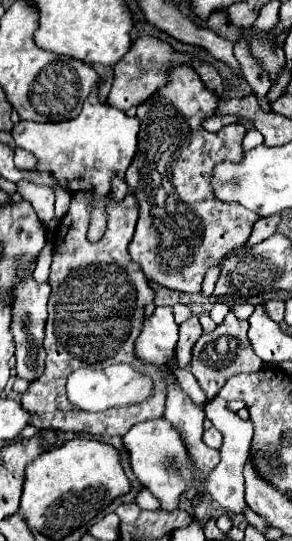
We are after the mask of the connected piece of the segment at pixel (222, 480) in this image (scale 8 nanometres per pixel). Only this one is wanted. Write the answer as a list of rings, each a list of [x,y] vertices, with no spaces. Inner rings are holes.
[[[215,397],[207,403],[207,419],[211,419],[213,425],[223,433],[223,447],[221,447],[221,463],[215,471],[211,471],[211,475],[205,483],[205,491],[225,511],[235,513],[235,515],[243,515],[243,511],[247,509],[245,487],[243,487],[243,465],[245,465],[245,459],[249,455],[249,447],[251,447],[253,425],[251,425],[251,421],[241,421],[237,417],[237,413],[231,413],[227,409],[227,403],[221,397]]]

